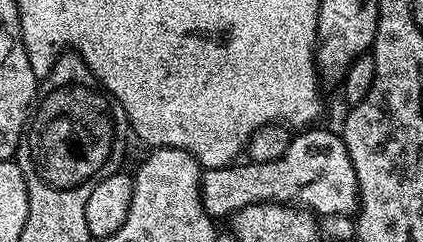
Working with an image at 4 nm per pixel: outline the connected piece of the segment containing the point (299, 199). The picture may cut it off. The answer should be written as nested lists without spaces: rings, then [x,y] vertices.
[[[308,127],[303,131],[297,132],[293,136],[290,147],[286,147],[286,151],[278,159],[273,161],[253,161],[251,163],[233,163],[231,165],[224,165],[220,169],[204,169],[200,174],[200,199],[202,201],[202,207],[210,214],[214,219],[229,218],[233,213],[236,213],[239,209],[244,209],[247,205],[262,205],[265,203],[295,203],[297,206],[303,207],[313,214],[321,215],[325,213],[328,217],[344,217],[355,214],[360,204],[360,188],[358,187],[358,179],[354,173],[354,163],[350,161],[350,151],[346,151],[346,143],[343,136],[339,132],[331,133],[328,129],[320,129],[321,127]]]

